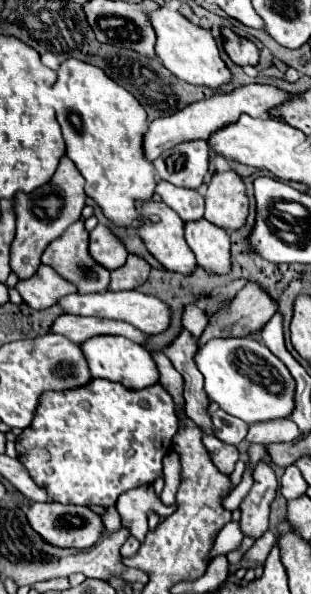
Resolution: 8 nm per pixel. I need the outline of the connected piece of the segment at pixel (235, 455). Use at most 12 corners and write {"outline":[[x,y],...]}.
{"outline":[[205,435],[203,445],[221,473],[231,473],[239,459],[235,445]]}

